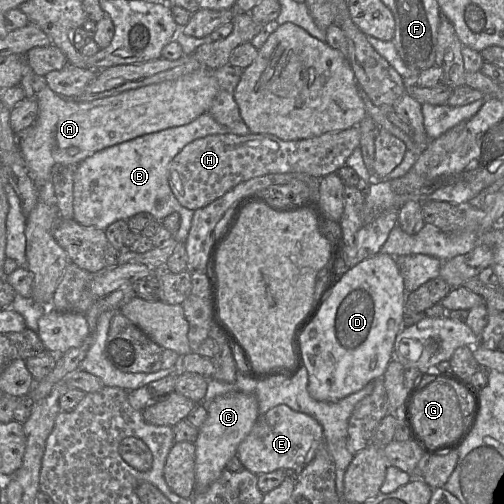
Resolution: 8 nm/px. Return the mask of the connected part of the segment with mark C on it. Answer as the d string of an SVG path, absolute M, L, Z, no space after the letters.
M227 393L216 397L207 408L207 419L199 428L195 442L194 493L204 492L226 469L228 462L237 456L239 444L248 436L260 417L258 399L251 393Z

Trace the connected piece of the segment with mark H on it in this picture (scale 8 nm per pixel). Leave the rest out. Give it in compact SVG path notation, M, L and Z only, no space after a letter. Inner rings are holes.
M357 126L292 141L284 141L271 134L239 136L229 132L208 135L190 142L173 158L169 166L169 185L179 203L195 211L255 177L295 172L323 178L337 173L359 145L360 131Z

